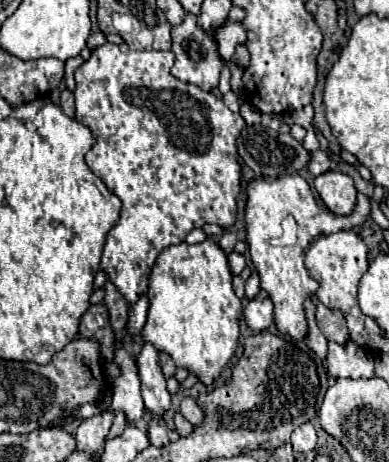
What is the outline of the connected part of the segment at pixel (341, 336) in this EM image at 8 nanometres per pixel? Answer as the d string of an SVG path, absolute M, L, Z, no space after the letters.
M313 295L311 300L316 304L316 320L318 320L322 334L328 340L334 340L334 342L340 342L340 344L348 342L348 330L346 330L344 316L336 310L328 310L324 304L320 304L316 295Z

